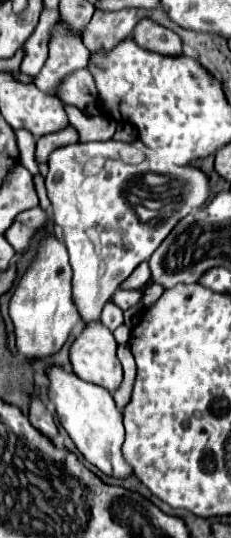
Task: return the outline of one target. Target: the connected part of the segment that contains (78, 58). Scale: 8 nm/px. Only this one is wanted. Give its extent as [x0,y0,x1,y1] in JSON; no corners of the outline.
[35,23,89,95]

